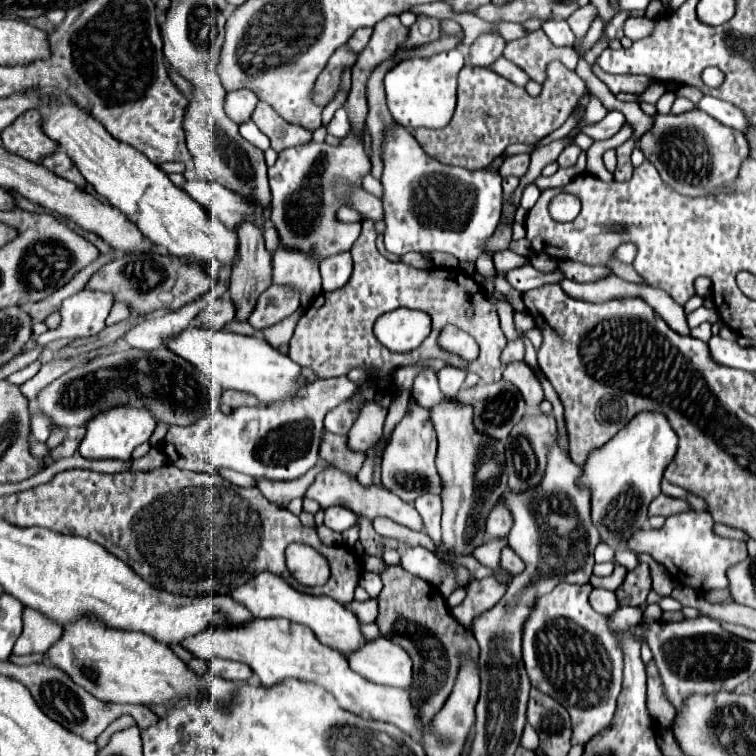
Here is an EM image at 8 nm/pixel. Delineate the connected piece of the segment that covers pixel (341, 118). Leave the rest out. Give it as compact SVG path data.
M339 108L333 116L333 120L327 124L327 132L331 136L337 136L337 138L343 138L347 136L347 112L345 108Z

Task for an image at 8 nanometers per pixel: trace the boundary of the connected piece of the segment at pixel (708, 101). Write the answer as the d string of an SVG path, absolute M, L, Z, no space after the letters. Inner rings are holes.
M705 96L705 98L697 104L697 108L703 110L703 112L707 112L707 114L713 116L715 120L719 120L721 124L725 124L725 126L729 126L729 128L735 128L735 130L739 130L739 132L743 132L743 134L747 134L747 130L749 130L749 120L747 120L747 116L743 114L743 110L731 106L729 102L717 100L717 98L713 98L713 96Z

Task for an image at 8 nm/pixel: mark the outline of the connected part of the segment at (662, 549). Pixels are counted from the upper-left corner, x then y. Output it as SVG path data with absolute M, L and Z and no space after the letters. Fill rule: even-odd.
M683 512L683 514L675 514L675 516L669 516L665 520L665 524L657 530L639 530L631 536L629 540L629 548L635 552L635 554L651 554L659 564L663 564L667 568L669 574L675 574L677 576L677 582L683 582L691 588L727 588L727 568L739 564L741 560L747 558L747 546L739 540L725 540L725 538L719 538L715 532L713 532L713 518L707 516L707 512Z

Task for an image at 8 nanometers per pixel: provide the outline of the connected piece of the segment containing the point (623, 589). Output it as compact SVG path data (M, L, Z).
M639 564L635 570L629 570L623 584L617 588L615 596L619 606L641 606L641 602L647 600L647 594L651 590L651 576L649 566Z

